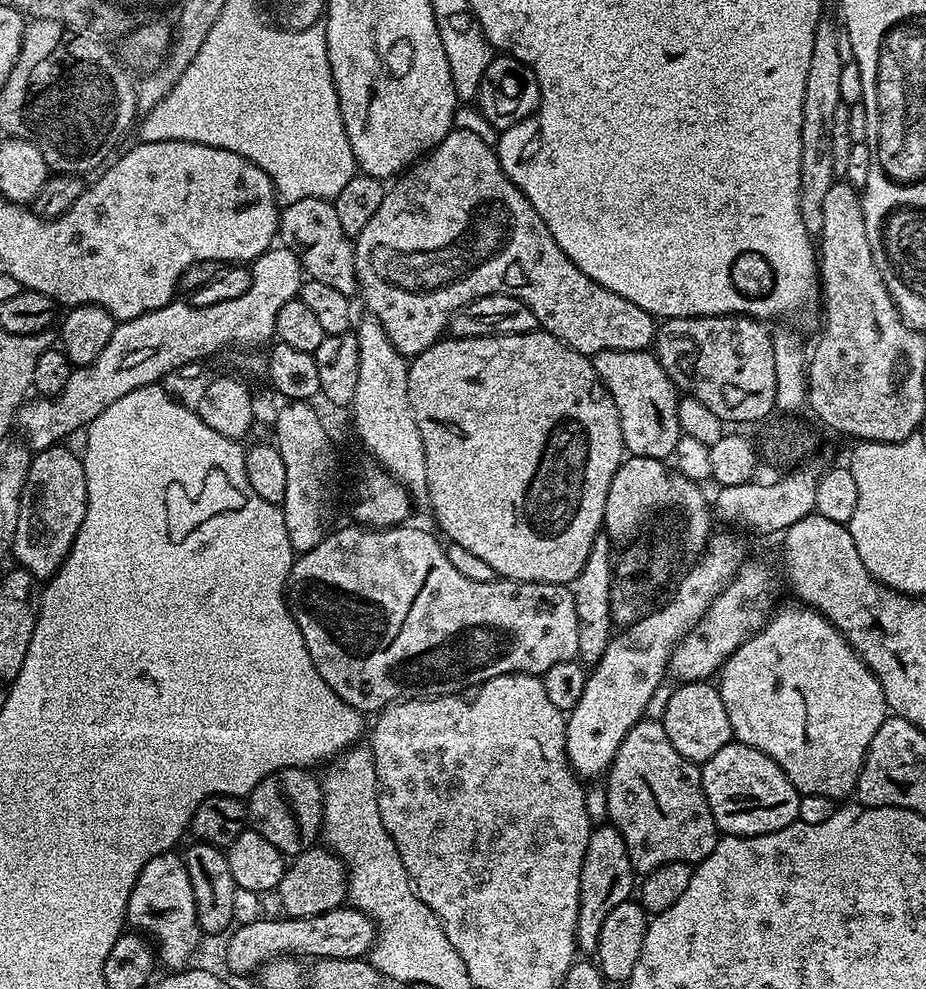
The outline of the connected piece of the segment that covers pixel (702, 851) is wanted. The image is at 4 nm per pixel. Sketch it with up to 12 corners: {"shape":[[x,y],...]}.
{"shape":[[645,718],[614,754],[607,819],[637,873],[695,866],[718,829],[700,768]]}

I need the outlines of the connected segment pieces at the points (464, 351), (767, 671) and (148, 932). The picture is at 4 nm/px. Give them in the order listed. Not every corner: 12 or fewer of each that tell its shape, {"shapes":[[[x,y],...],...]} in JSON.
{"shapes":[[[543,330],[411,357],[426,504],[497,577],[571,585],[626,459]],[[777,607],[718,673],[737,741],[853,791],[888,703],[822,613]],[[159,852],[126,920],[183,970],[202,933],[183,855]]]}

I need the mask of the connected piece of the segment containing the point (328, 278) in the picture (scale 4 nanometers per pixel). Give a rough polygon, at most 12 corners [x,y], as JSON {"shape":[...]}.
{"shape":[[332,200],[280,210],[278,240],[311,279],[357,293],[355,245]]}

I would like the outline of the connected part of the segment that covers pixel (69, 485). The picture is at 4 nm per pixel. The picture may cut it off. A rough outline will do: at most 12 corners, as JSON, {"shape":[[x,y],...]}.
{"shape":[[63,443],[30,462],[11,555],[62,566],[86,518],[84,461]]}

